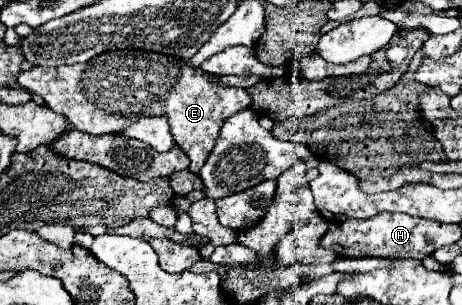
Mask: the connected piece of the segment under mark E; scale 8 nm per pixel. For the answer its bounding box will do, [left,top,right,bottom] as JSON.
[18,51,252,173]

